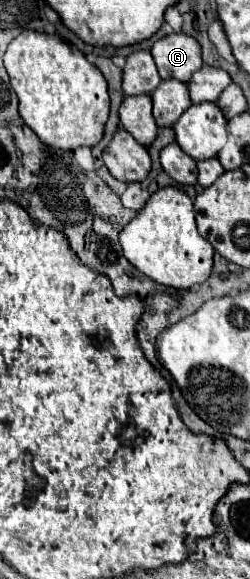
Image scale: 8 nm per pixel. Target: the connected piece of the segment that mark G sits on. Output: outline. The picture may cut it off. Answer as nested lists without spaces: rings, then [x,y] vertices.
[[[171,33],[159,39],[153,45],[151,55],[161,79],[179,79],[181,83],[189,83],[191,75],[203,67],[199,43],[183,33]]]

